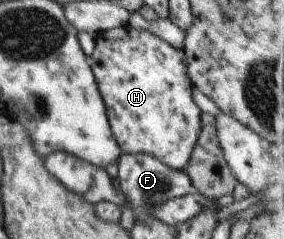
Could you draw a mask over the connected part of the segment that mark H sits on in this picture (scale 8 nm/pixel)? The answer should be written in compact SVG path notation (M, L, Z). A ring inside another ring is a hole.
M129 25L99 31L93 36L90 69L116 145L122 154L148 154L167 167L182 170L196 143L201 123L200 110L192 100L191 81L187 76L182 48L176 48L154 36L148 30L137 30Z

